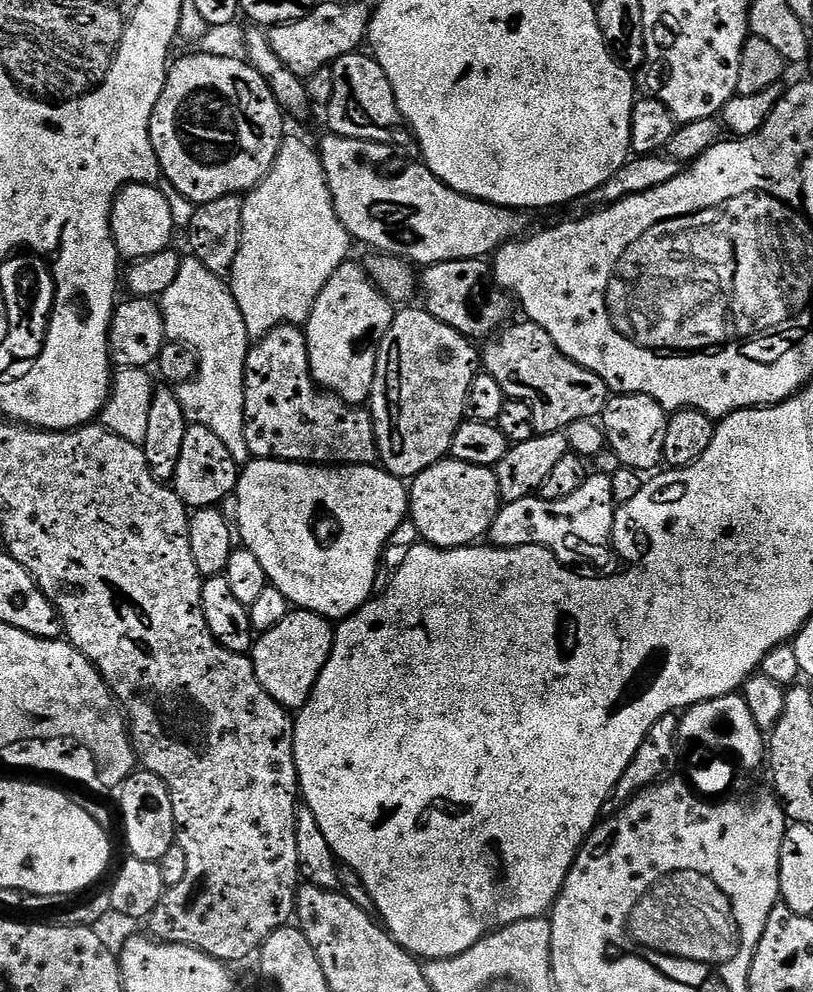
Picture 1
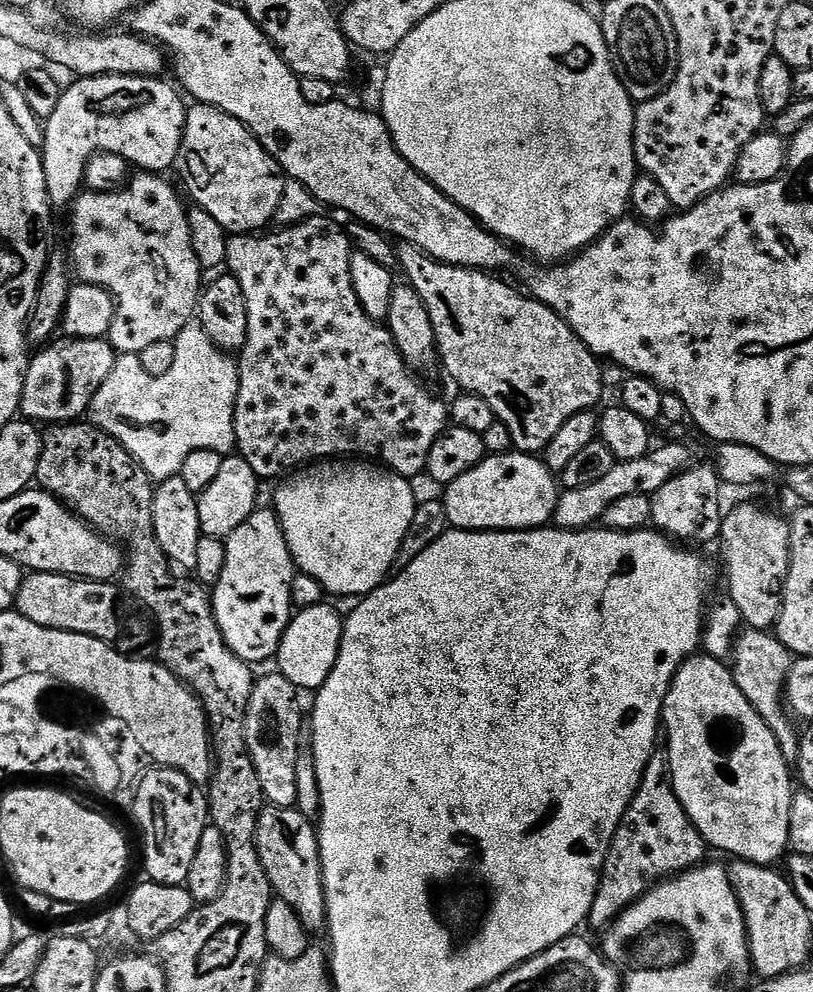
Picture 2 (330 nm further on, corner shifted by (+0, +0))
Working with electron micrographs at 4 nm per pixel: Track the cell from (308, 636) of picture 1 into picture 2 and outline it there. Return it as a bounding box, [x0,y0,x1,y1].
[274,602,344,690]

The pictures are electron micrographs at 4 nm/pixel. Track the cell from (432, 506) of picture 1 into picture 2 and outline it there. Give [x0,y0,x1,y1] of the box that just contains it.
[443,450,562,532]

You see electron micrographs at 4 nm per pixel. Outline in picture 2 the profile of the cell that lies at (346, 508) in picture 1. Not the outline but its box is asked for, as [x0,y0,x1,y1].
[274,458,418,598]

